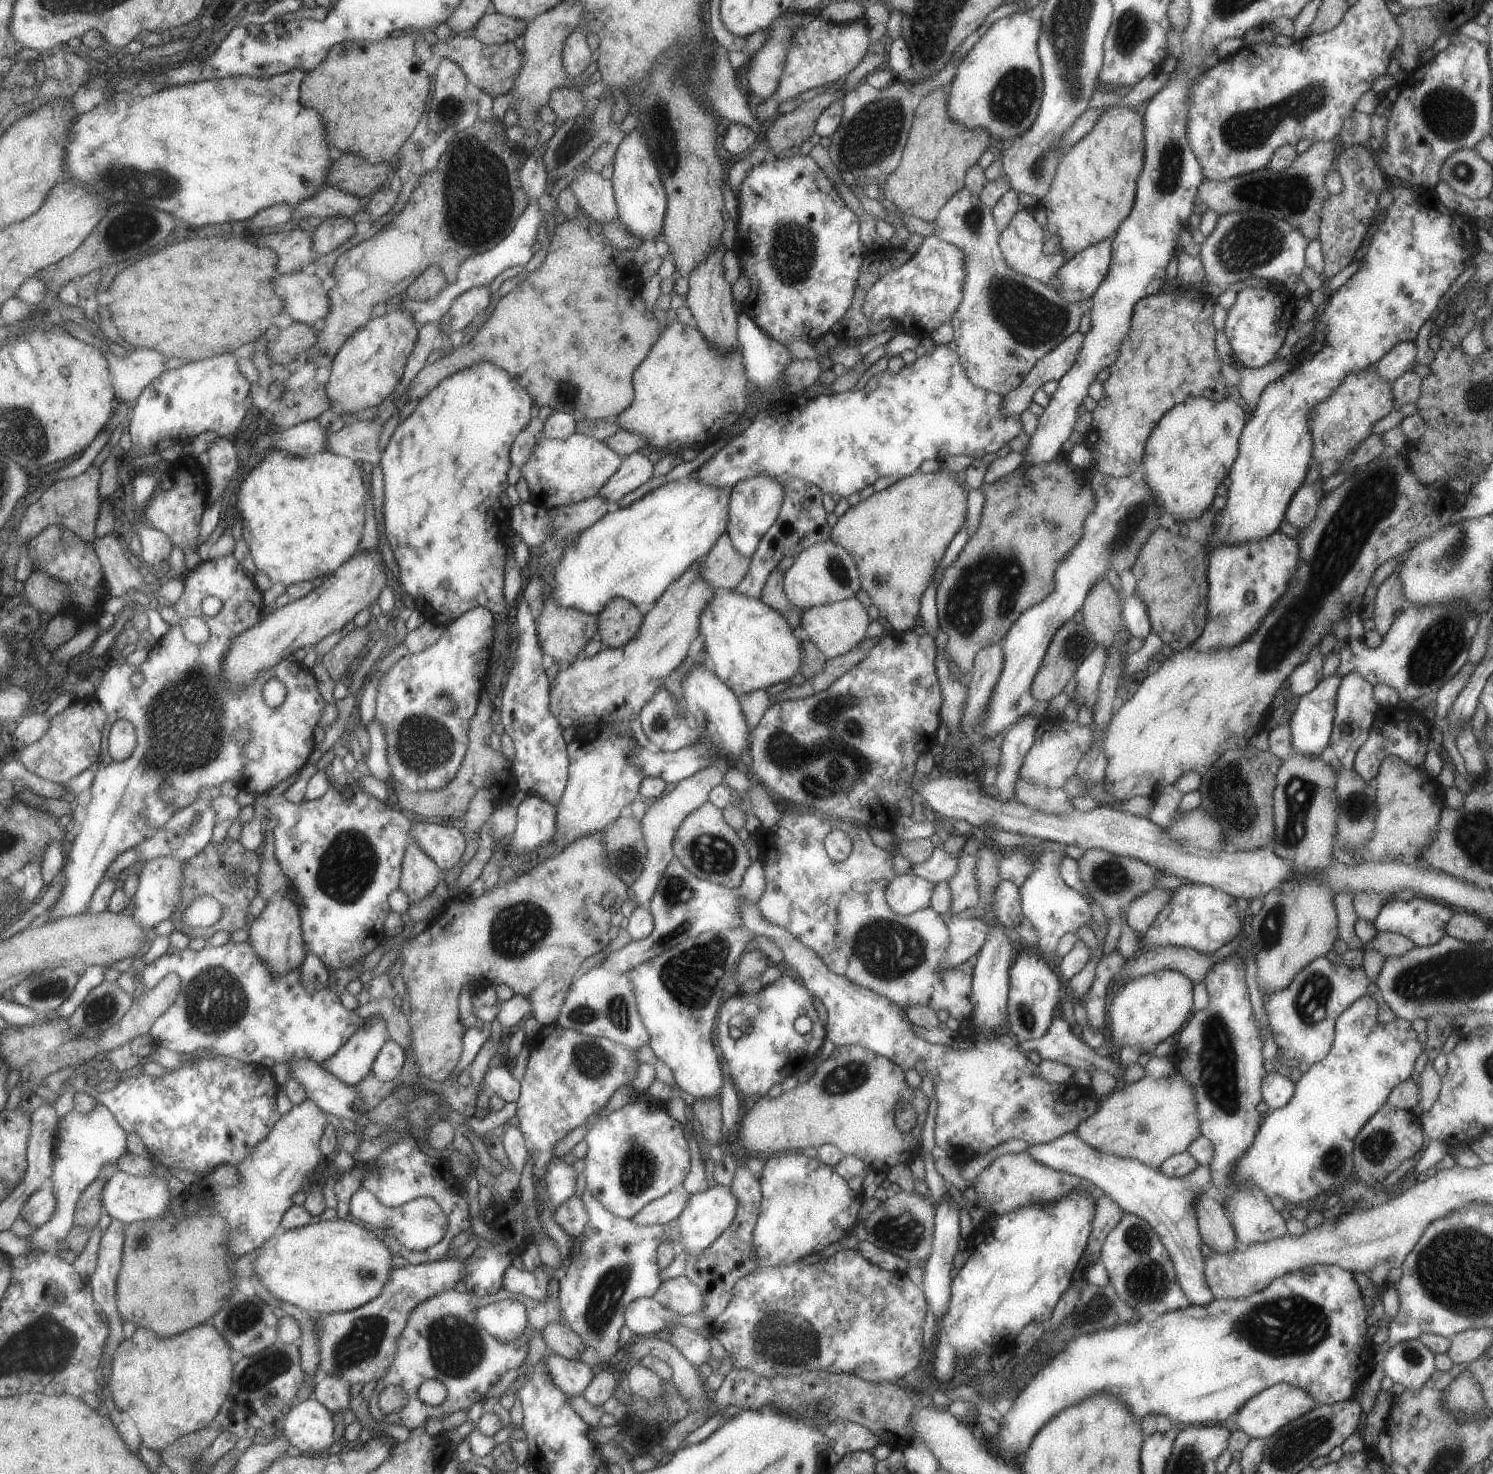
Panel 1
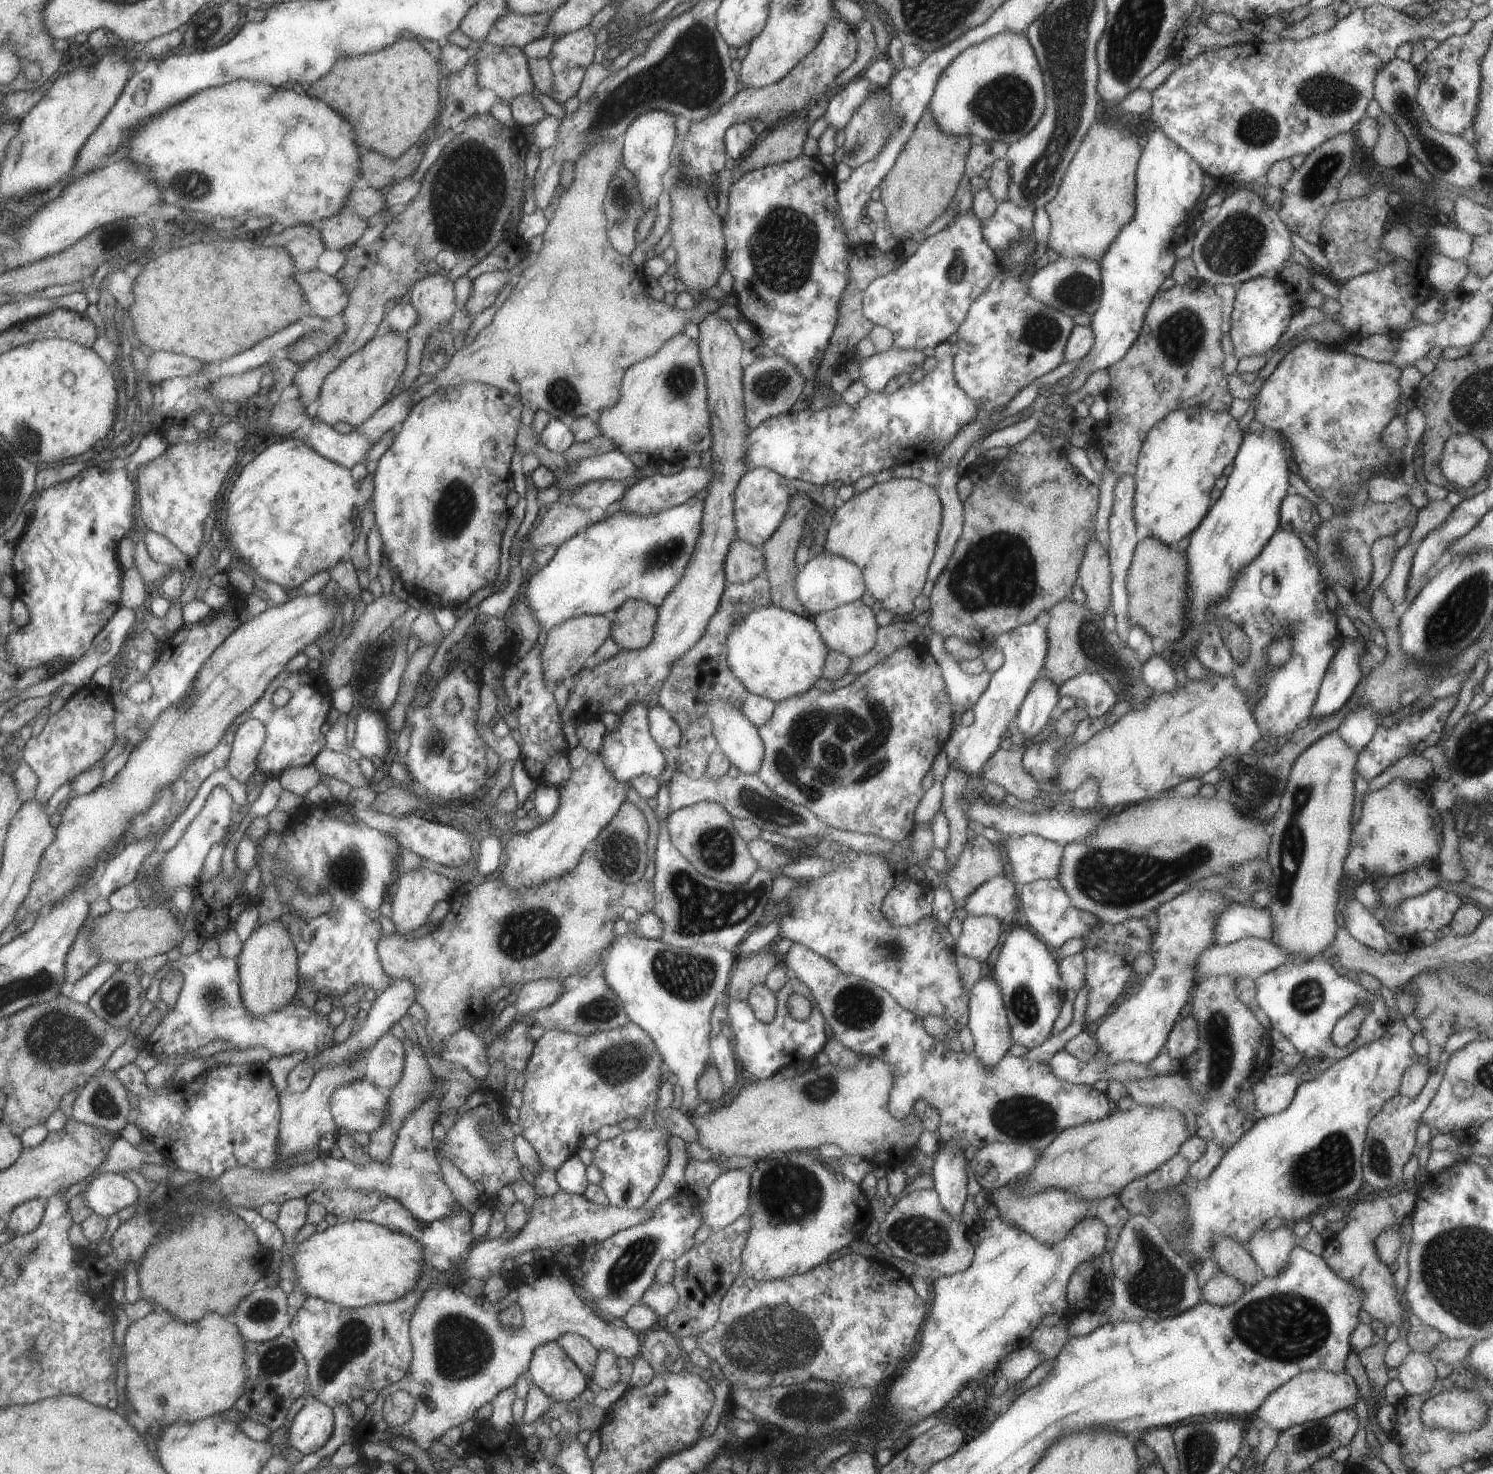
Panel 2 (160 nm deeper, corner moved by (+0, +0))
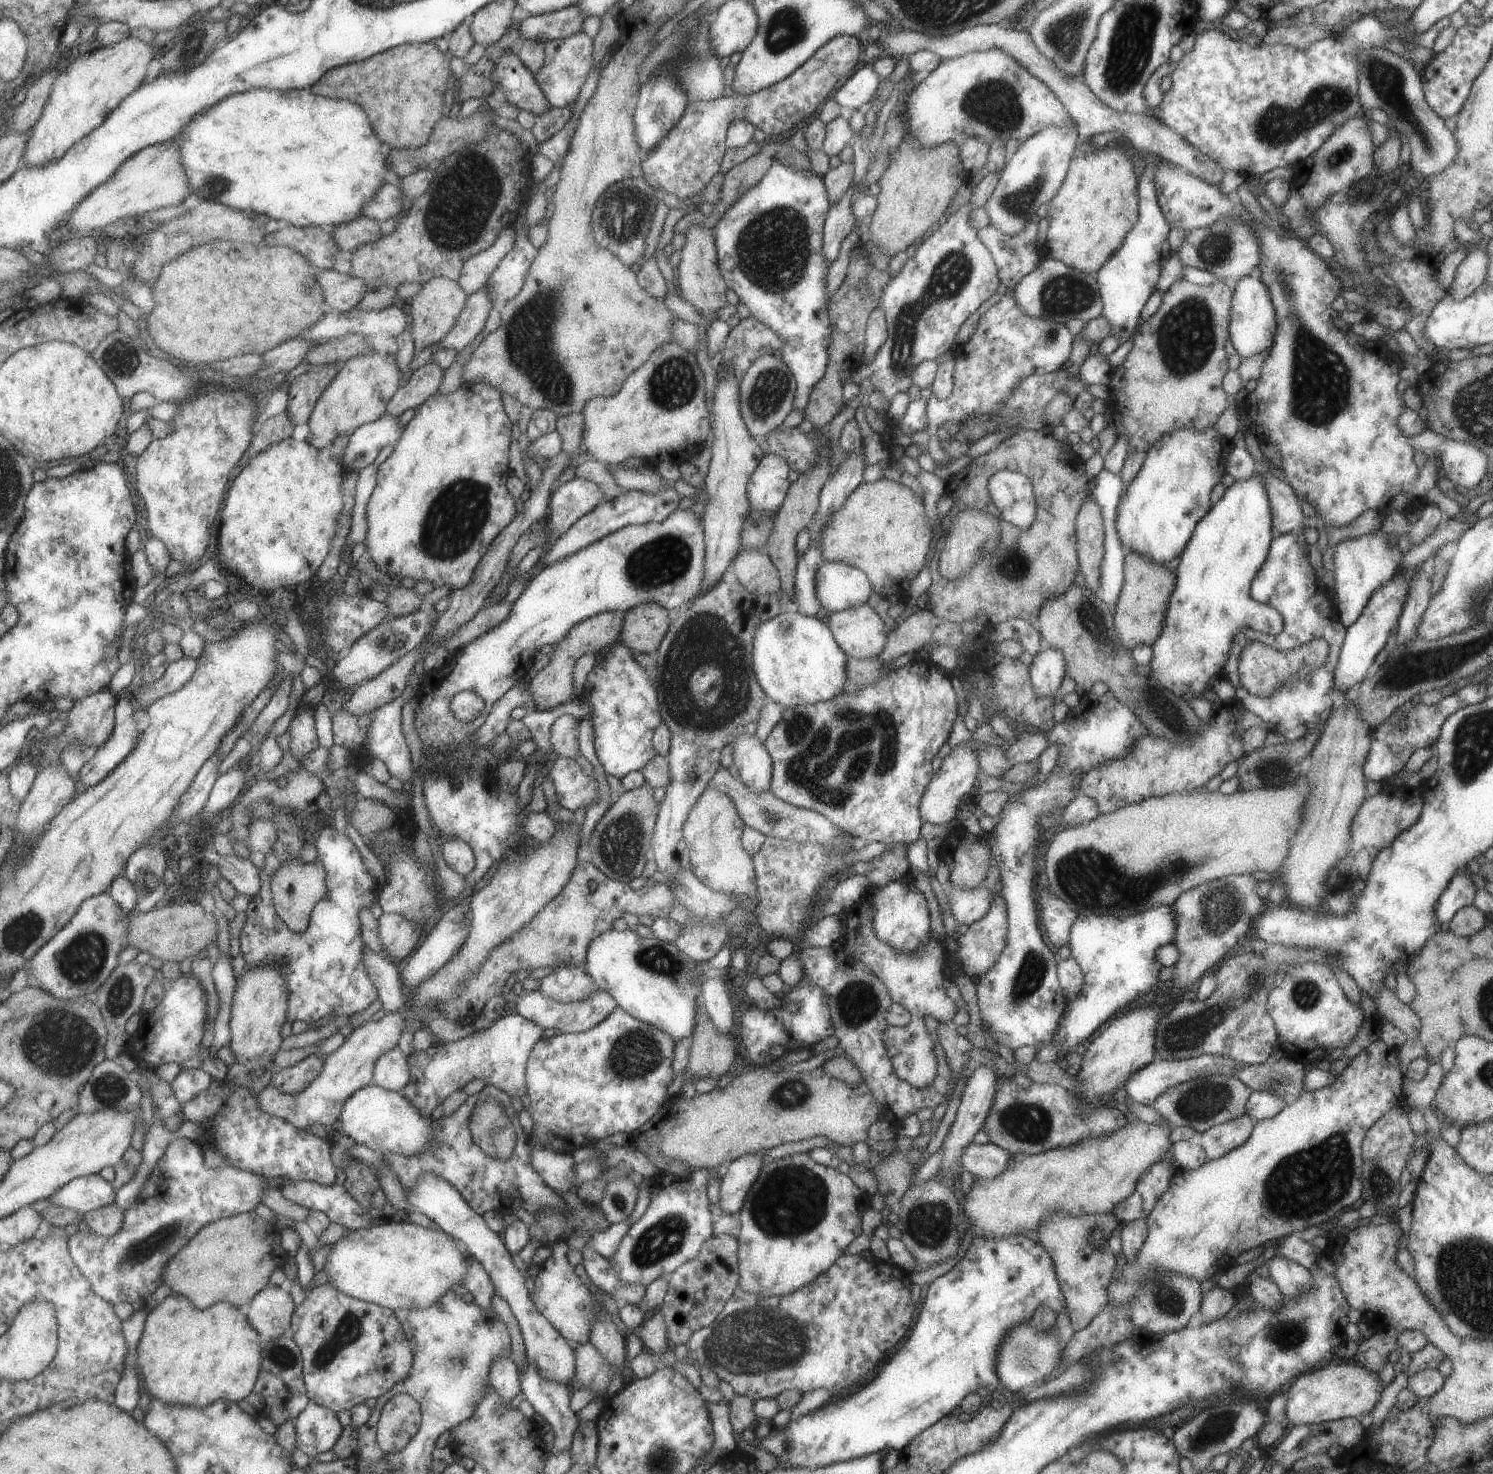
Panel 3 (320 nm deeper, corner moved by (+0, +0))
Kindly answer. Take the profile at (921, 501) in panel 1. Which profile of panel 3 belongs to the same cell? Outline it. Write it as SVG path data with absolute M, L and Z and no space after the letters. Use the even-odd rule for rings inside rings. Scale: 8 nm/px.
M880 478L871 483L862 481L849 493L841 508L829 516L827 524L821 530L819 550L825 561L841 562L864 572L873 592L883 599L895 597L906 601L908 584L923 567L932 537L931 526L919 498L907 486Z

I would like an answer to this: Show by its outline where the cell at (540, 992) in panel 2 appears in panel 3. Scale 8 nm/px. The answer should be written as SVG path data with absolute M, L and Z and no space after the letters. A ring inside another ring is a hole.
M559 965L537 982L538 991L559 1003L579 1002L591 996L591 982L582 967Z

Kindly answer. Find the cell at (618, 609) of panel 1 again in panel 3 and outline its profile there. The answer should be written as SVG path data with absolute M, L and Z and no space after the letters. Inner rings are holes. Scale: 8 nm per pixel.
M645 602L624 611L618 641L629 650L654 656L669 626L667 609Z

